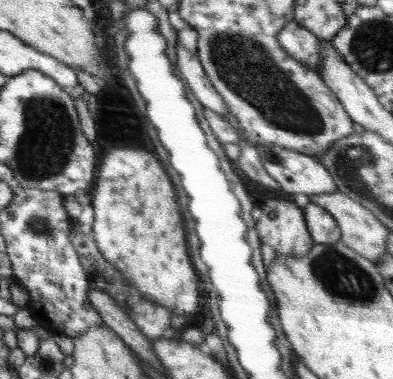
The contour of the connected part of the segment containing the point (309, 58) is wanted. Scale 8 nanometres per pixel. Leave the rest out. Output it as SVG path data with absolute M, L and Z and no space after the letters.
M293 20L280 30L277 39L280 47L290 57L302 61L308 68L318 72L319 64L323 58L321 42L315 34Z

